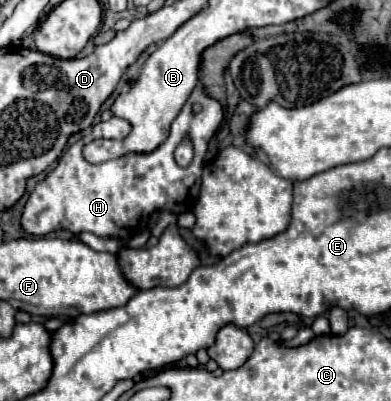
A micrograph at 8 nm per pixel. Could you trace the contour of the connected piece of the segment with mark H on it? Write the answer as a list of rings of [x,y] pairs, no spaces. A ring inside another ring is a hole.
[[[199,84],[189,100],[185,102],[181,114],[175,118],[175,122],[171,124],[171,132],[167,136],[167,140],[163,144],[159,144],[153,152],[149,154],[135,154],[129,152],[121,158],[109,160],[109,162],[101,162],[101,164],[89,164],[85,162],[85,158],[81,156],[81,148],[95,140],[95,138],[113,138],[113,140],[123,140],[129,136],[131,132],[131,124],[127,120],[121,118],[111,118],[107,122],[99,122],[91,128],[89,134],[85,134],[83,138],[79,138],[75,144],[71,144],[67,148],[67,152],[59,158],[57,168],[53,168],[41,182],[37,182],[37,186],[33,188],[33,192],[29,194],[25,208],[23,208],[23,216],[21,216],[21,228],[27,234],[33,236],[47,236],[51,230],[69,230],[73,234],[81,234],[81,232],[91,232],[97,236],[111,236],[111,238],[133,238],[137,234],[141,234],[141,230],[147,228],[149,224],[149,216],[157,210],[165,210],[171,214],[183,214],[183,212],[191,212],[195,208],[195,200],[199,196],[199,184],[201,184],[201,174],[203,174],[203,158],[207,154],[207,144],[209,140],[215,136],[215,132],[219,130],[219,126],[223,124],[223,108],[217,100],[211,100],[211,96],[207,96],[203,92],[203,86]],[[193,104],[201,104],[203,110],[201,112],[193,112]],[[183,138],[189,138],[195,150],[195,158],[187,168],[177,166],[173,152],[175,148],[183,142]]]

